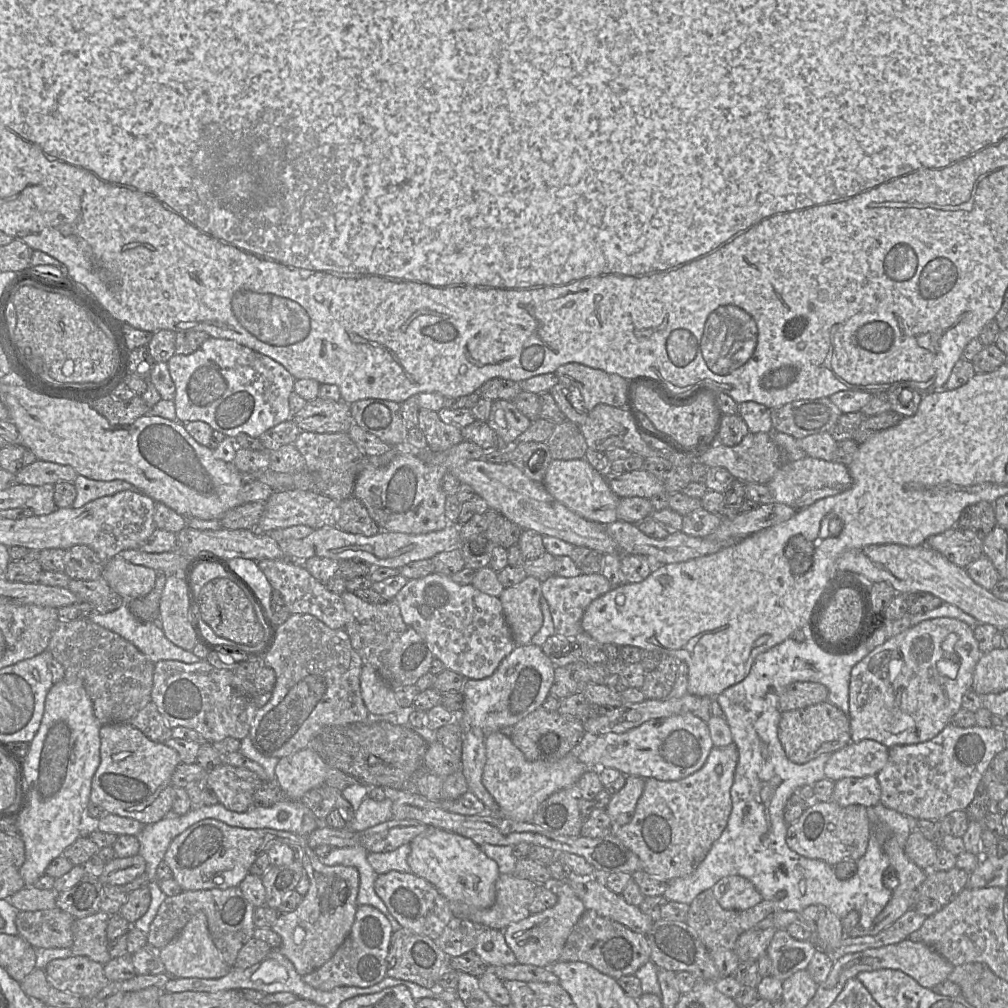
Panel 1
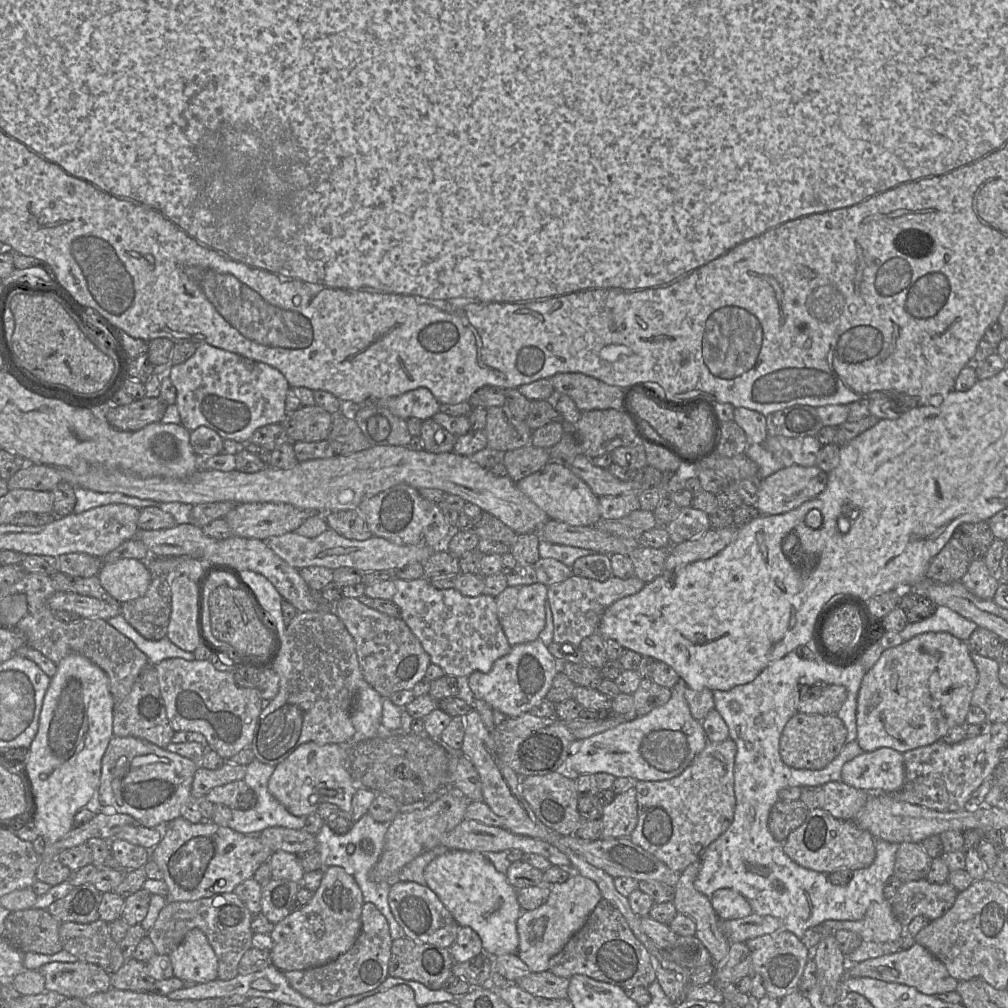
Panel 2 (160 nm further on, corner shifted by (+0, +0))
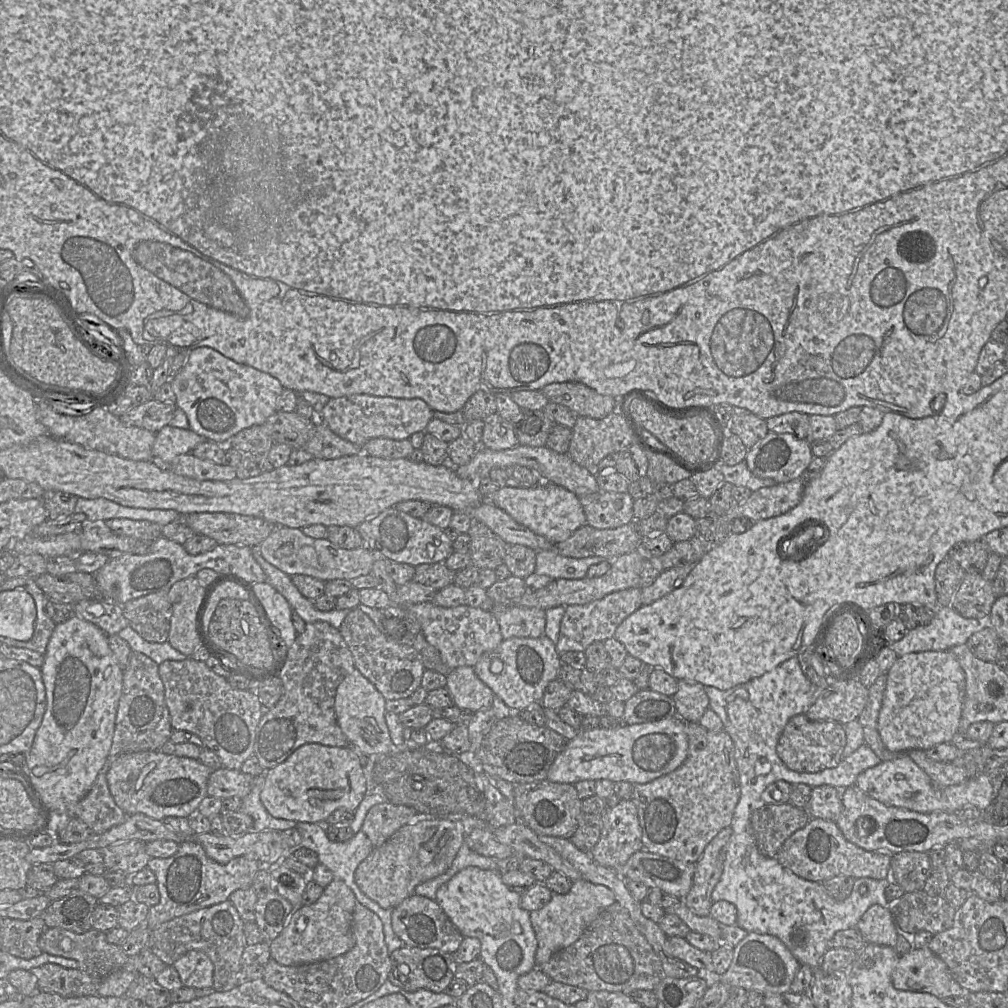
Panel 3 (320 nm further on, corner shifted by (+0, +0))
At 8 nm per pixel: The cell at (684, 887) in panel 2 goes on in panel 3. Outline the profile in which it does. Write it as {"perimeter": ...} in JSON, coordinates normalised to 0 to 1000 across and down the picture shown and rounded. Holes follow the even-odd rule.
{"perimeter":[[[725,820],[716,822],[701,838],[689,856],[688,876],[676,893],[688,907],[702,909],[706,898],[705,887],[717,864],[720,841],[726,827]]]}

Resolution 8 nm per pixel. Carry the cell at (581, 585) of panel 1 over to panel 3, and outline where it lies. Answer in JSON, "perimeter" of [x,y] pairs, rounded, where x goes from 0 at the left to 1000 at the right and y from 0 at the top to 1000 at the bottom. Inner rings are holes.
{"perimeter":[[[624,583],[605,588],[597,594],[580,600],[563,600],[556,618],[552,645],[555,649],[563,646],[579,647],[582,642],[591,636],[599,637],[608,633],[612,622],[636,599],[636,583]]]}

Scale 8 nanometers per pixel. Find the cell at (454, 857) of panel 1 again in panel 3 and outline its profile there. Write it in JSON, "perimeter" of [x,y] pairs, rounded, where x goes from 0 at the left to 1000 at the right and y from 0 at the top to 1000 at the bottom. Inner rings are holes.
{"perimeter":[[[466,859],[452,866],[433,886],[432,894],[459,930],[476,933],[476,949],[490,964],[498,992],[510,994],[514,970],[531,960],[533,932],[526,905],[517,900],[516,887],[506,883],[493,863]]]}

